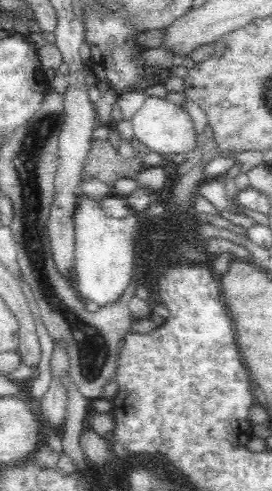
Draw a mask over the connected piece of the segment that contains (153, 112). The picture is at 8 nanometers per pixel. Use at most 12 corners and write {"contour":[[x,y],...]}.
{"contour":[[148,96],[134,137],[165,158],[195,147],[189,114]]}

